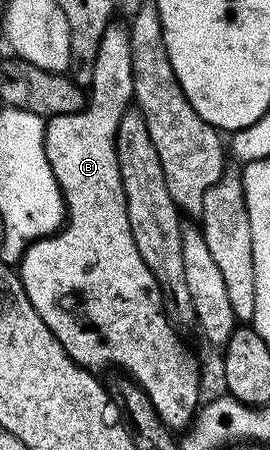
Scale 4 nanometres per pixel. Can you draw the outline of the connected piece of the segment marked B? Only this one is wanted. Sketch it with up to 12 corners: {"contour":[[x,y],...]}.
{"contour":[[130,28],[82,110],[46,120],[64,226],[17,268],[60,345],[123,367],[171,432],[198,363],[128,225],[116,129]]}

